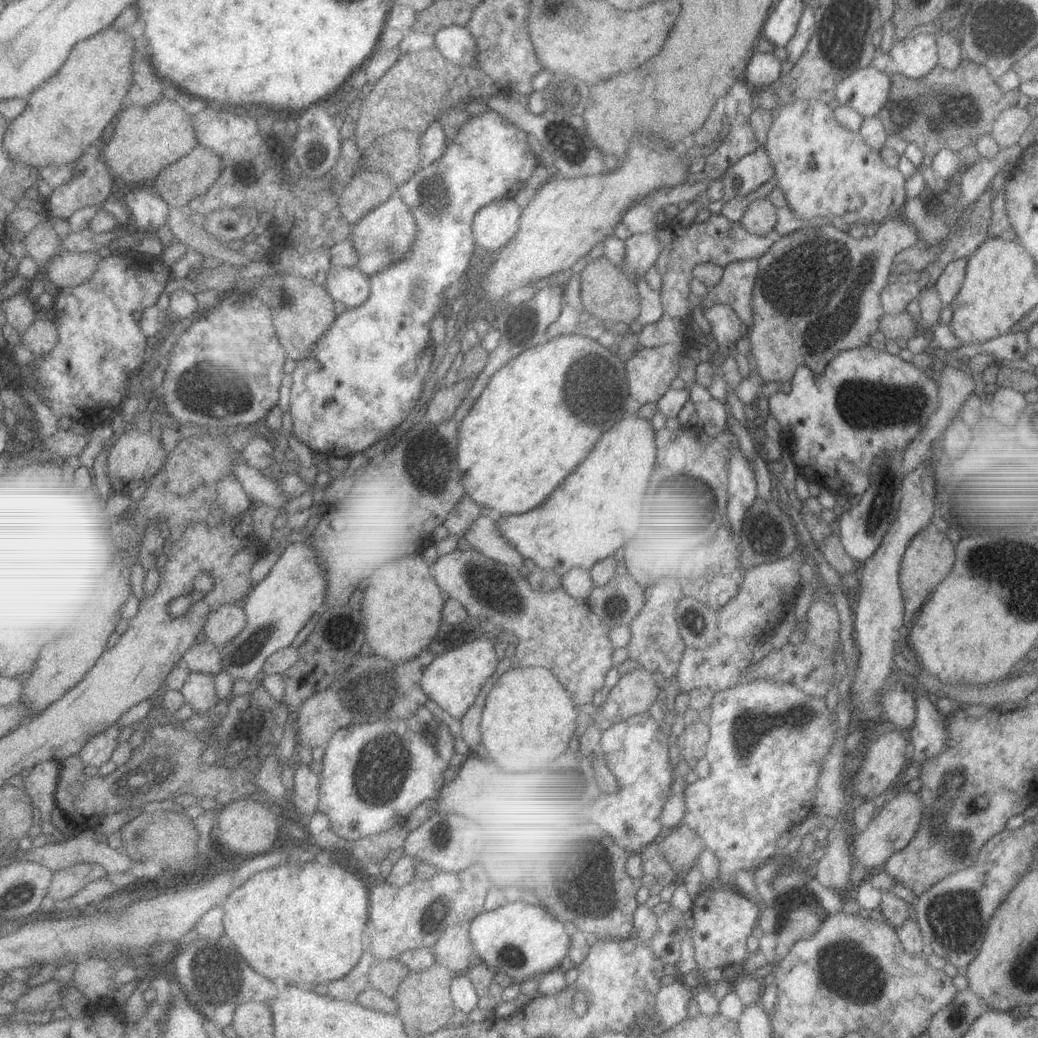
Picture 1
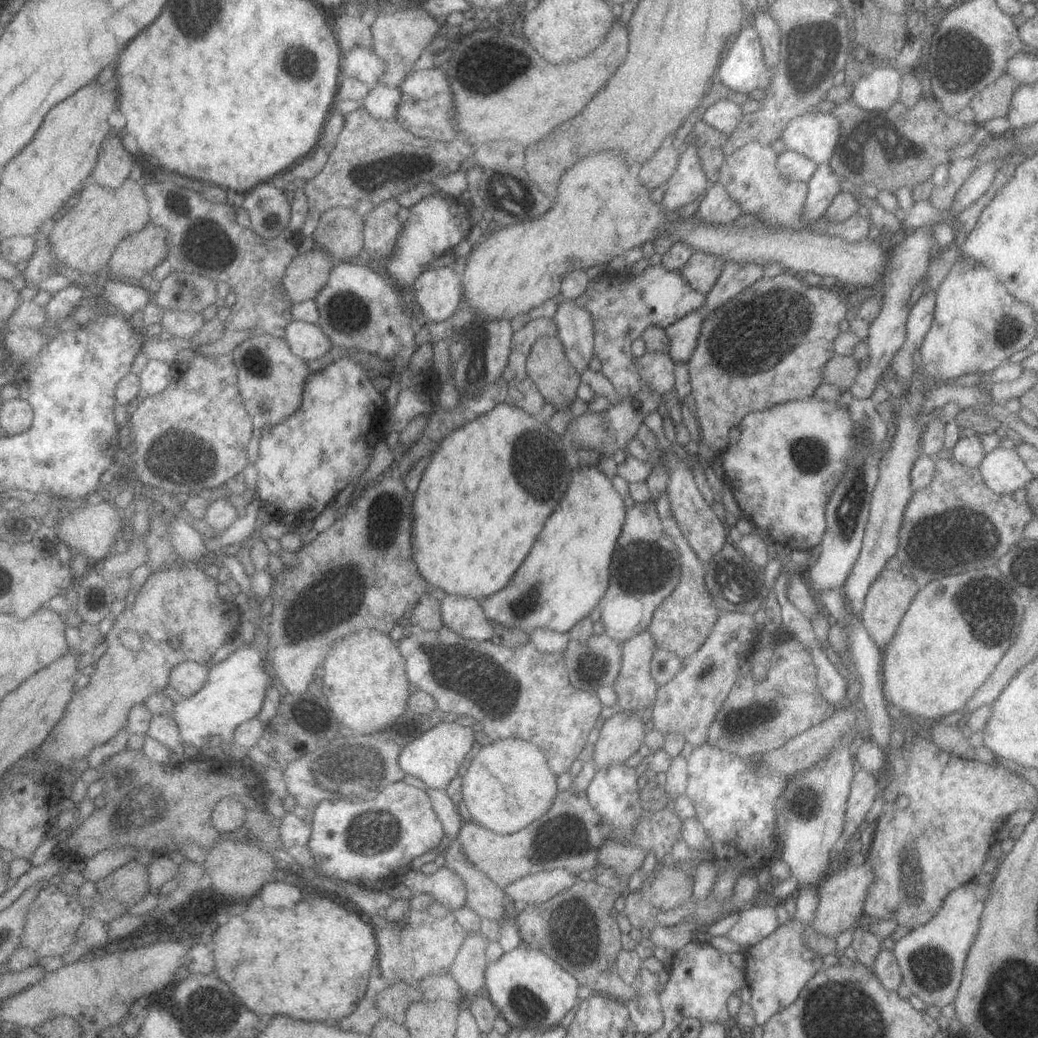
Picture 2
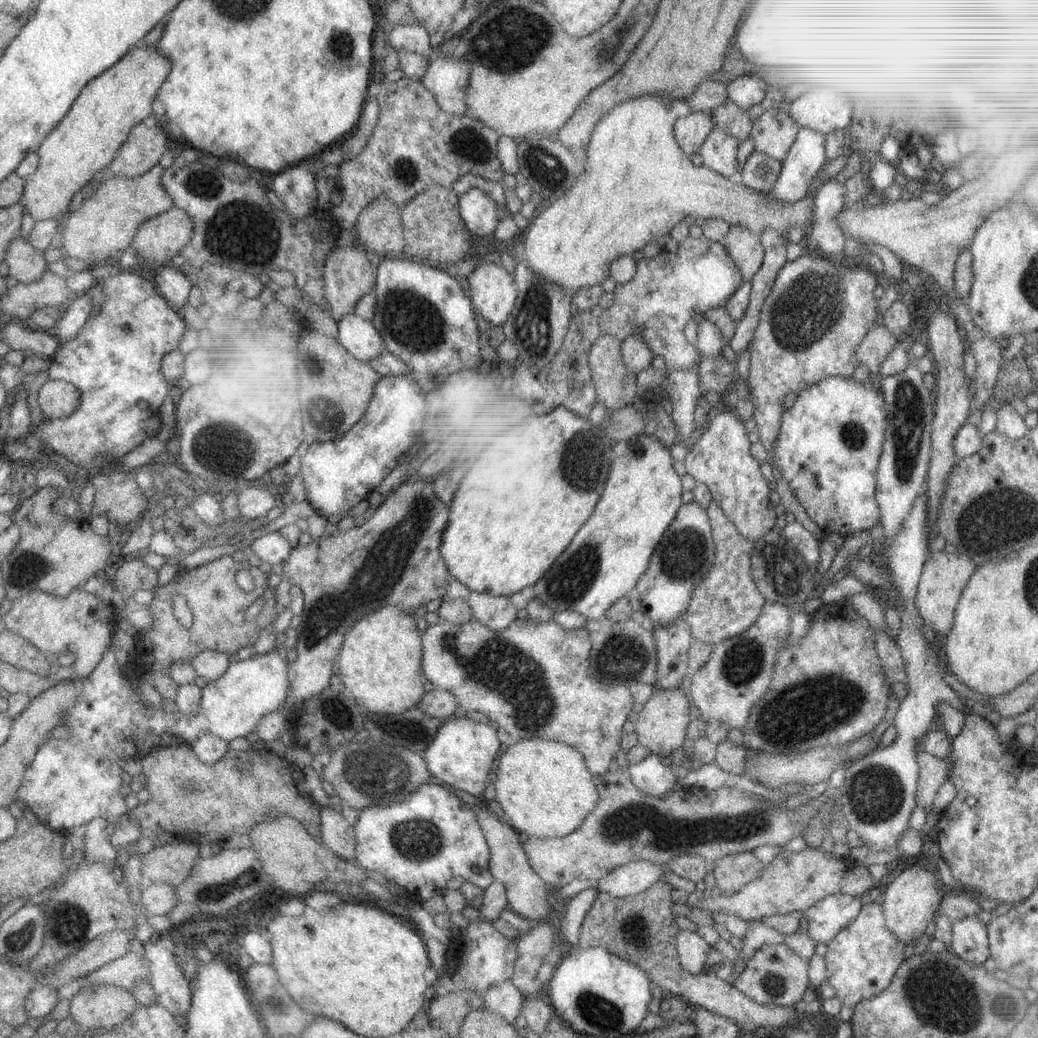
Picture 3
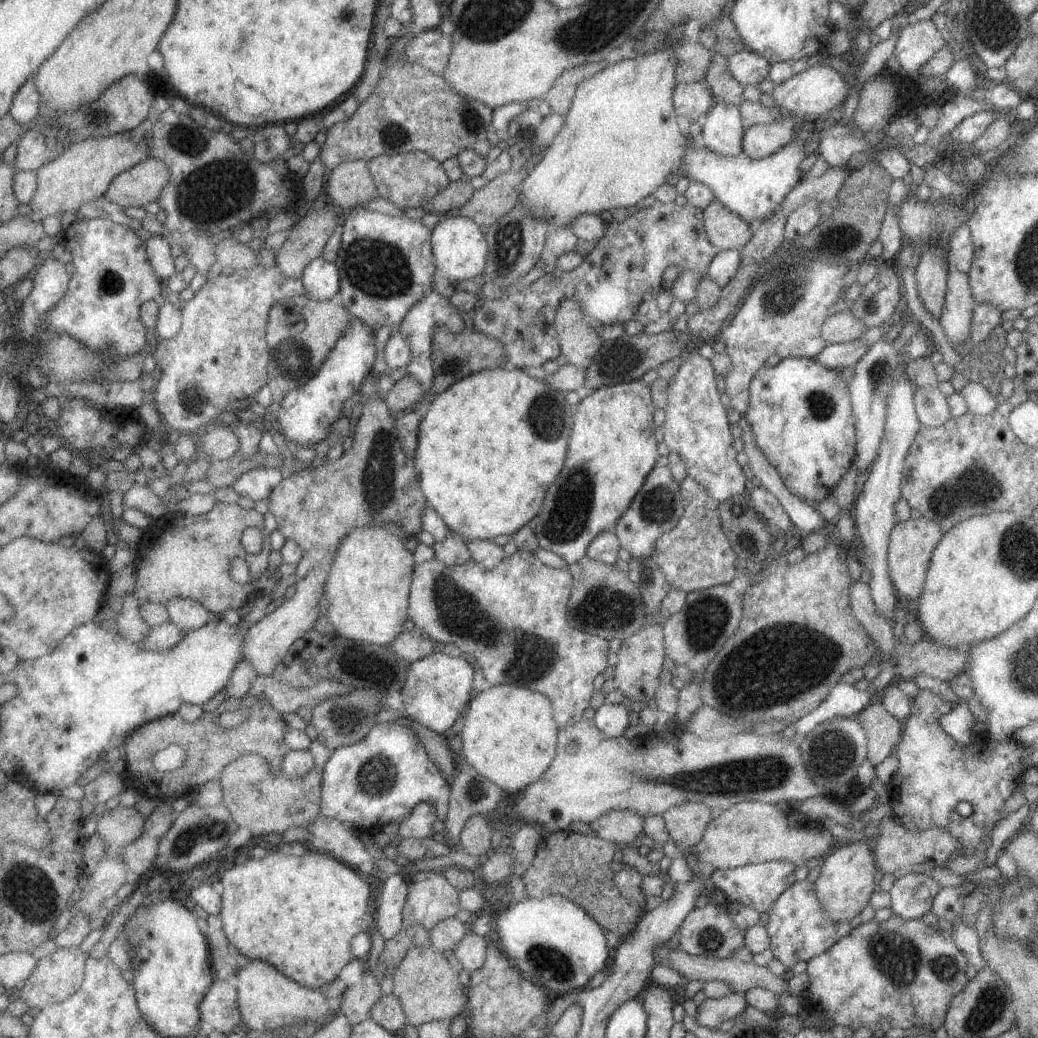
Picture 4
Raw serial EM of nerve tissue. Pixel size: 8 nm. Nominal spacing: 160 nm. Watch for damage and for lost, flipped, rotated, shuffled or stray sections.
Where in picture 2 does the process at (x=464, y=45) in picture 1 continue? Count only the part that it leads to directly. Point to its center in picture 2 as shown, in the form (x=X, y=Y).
(x=381, y=102)

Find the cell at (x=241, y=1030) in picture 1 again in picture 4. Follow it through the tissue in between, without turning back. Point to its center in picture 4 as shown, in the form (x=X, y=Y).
(x=219, y=1009)

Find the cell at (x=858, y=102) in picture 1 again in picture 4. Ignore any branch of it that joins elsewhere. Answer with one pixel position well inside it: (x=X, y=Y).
(x=817, y=91)

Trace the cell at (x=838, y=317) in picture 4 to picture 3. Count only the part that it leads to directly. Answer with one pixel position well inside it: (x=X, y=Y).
(x=880, y=340)

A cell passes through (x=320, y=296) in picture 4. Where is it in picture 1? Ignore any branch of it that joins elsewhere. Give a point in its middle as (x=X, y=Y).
(x=347, y=286)

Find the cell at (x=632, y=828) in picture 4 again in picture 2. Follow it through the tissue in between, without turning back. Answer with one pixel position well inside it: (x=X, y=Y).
(x=538, y=888)

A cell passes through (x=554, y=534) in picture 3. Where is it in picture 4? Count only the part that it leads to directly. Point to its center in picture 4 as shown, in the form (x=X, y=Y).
(x=491, y=445)

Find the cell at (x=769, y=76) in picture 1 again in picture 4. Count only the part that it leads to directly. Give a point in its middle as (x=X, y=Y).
(x=749, y=68)

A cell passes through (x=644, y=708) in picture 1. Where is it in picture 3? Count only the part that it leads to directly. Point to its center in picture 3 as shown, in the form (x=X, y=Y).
(x=662, y=727)

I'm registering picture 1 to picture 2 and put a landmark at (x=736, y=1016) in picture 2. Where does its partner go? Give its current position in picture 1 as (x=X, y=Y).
(x=751, y=958)

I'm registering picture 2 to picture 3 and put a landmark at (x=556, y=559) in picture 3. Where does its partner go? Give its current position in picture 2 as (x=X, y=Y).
(x=515, y=569)

